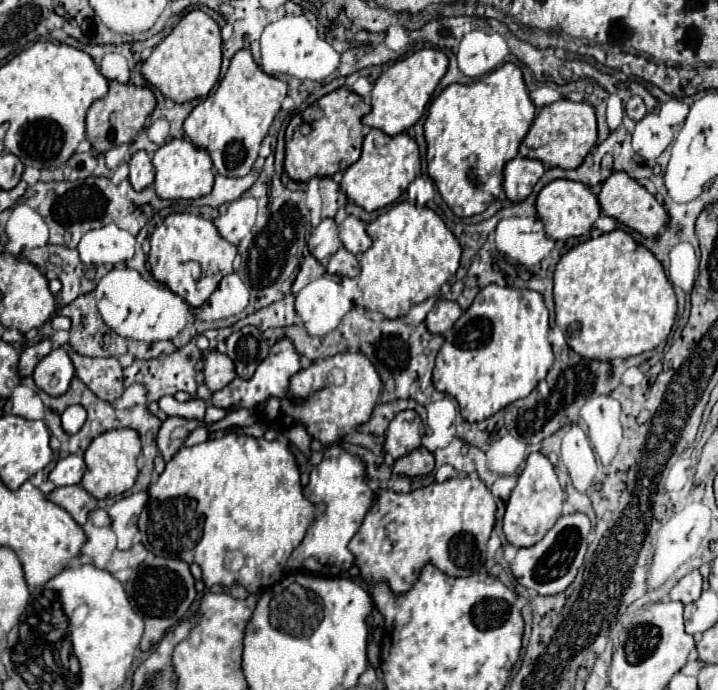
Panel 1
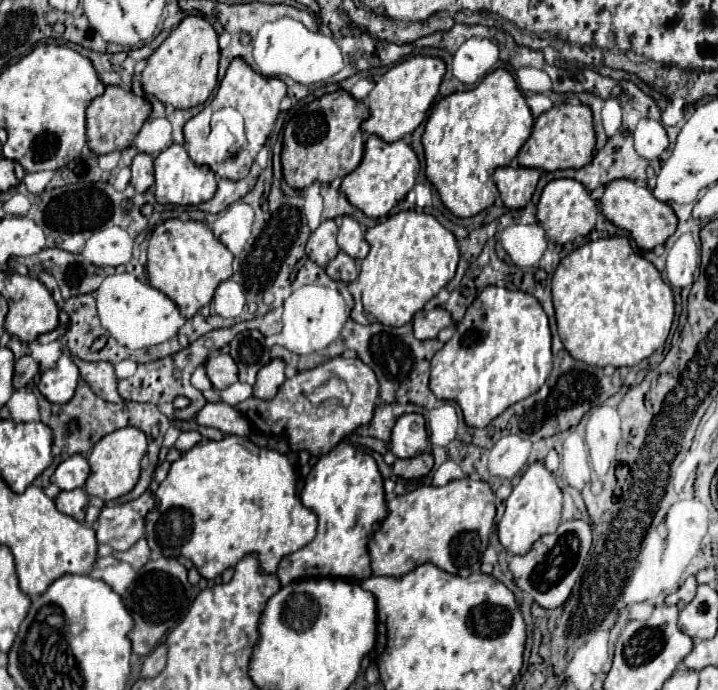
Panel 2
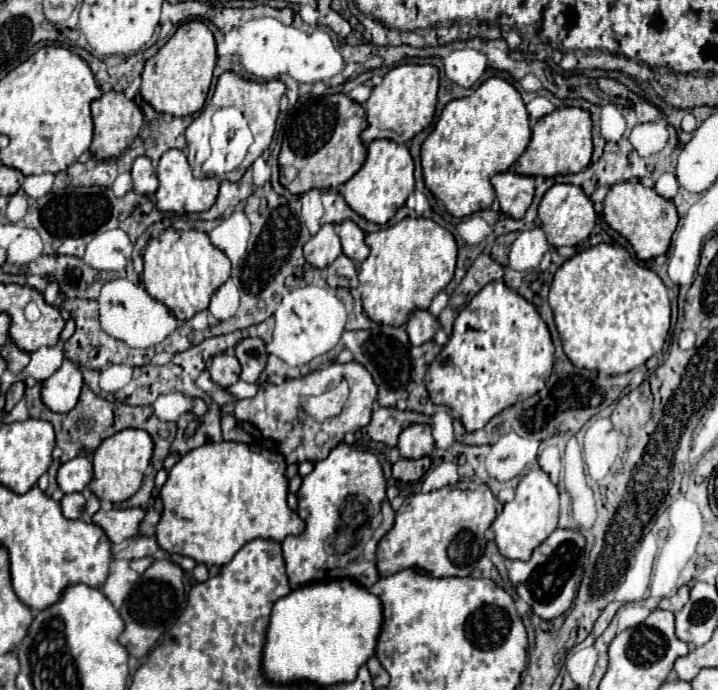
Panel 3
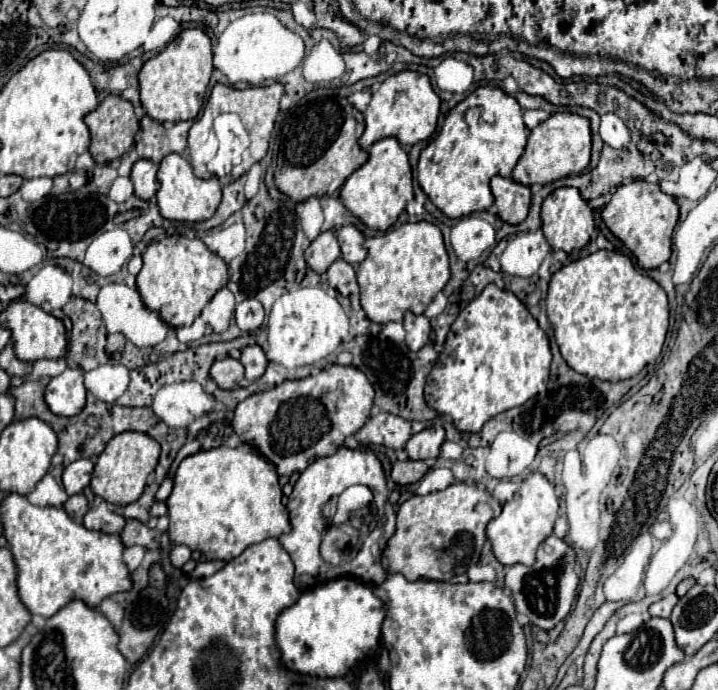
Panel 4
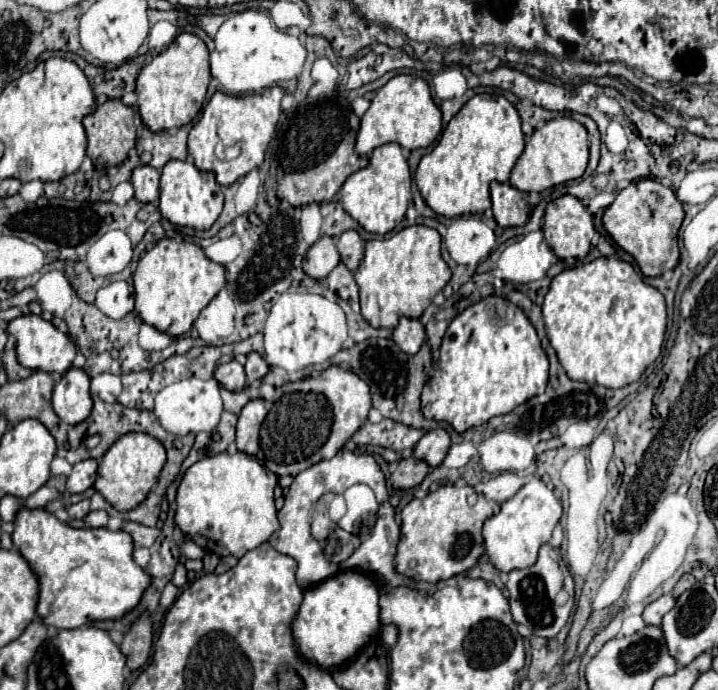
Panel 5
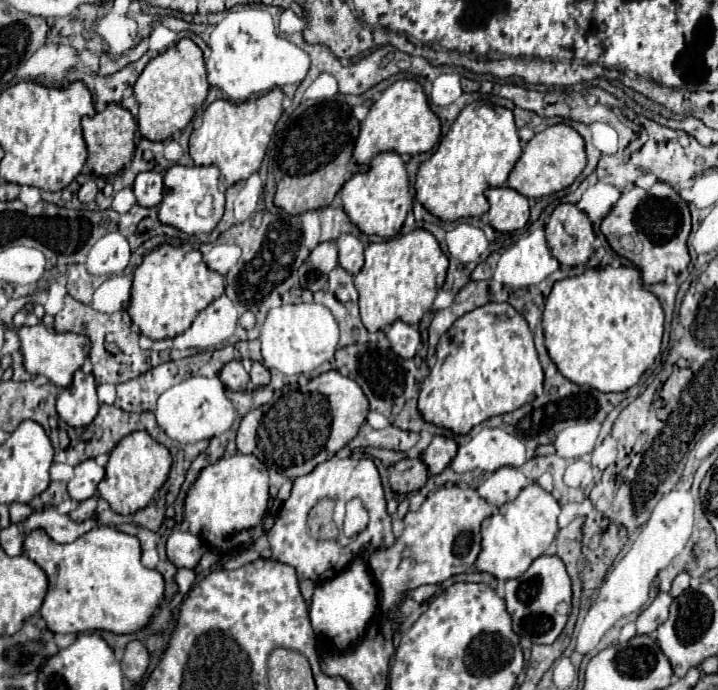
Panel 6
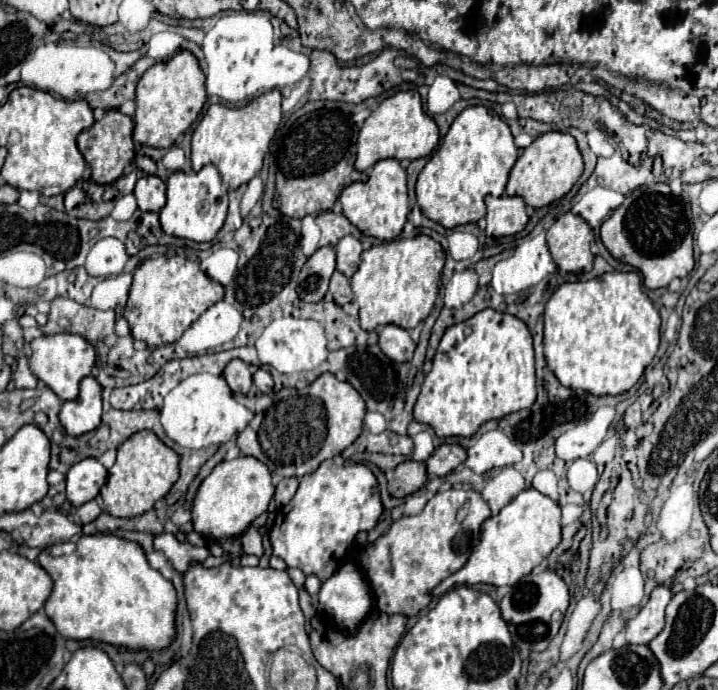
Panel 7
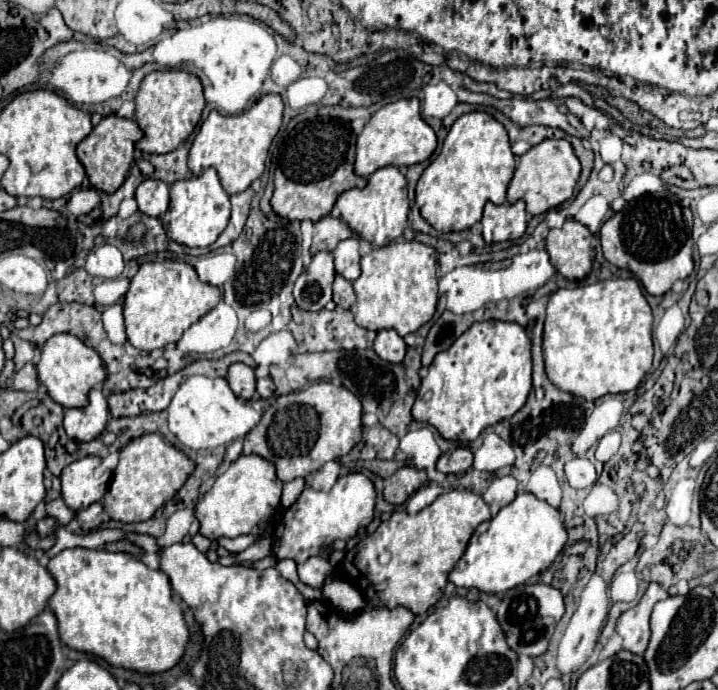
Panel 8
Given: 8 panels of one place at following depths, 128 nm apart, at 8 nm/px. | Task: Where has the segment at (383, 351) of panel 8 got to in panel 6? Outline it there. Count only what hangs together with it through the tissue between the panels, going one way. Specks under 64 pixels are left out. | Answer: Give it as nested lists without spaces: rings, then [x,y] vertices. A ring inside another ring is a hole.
[[[396,320],[390,330],[386,332],[388,340],[390,340],[390,346],[392,350],[398,354],[398,356],[404,356],[404,358],[412,358],[420,346],[420,330],[418,326],[410,326],[402,320]]]

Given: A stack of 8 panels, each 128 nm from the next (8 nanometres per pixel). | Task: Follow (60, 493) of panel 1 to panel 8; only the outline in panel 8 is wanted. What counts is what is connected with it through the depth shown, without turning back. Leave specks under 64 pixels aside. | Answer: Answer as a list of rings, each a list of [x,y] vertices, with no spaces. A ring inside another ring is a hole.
[[[94,502],[88,508],[76,512],[76,520],[78,520],[78,524],[80,524],[80,528],[84,532],[96,530],[102,524],[102,504],[100,502]]]

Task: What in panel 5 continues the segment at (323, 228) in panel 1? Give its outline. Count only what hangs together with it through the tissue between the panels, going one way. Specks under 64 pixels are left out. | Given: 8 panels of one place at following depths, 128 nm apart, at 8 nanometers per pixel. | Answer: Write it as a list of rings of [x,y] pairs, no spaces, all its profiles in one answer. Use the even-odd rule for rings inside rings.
[[[322,236],[304,256],[304,272],[314,280],[324,280],[340,262],[340,254],[332,236]]]

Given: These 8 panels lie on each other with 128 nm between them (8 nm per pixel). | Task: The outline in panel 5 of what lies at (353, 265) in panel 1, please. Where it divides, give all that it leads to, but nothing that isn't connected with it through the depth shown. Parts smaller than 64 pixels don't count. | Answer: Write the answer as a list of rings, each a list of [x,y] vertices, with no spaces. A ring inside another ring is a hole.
[[[338,264],[338,266],[328,274],[328,287],[332,292],[336,292],[340,298],[344,298],[344,300],[348,300],[348,302],[356,302],[356,300],[358,300],[356,280],[354,280],[352,272],[350,272],[344,264]]]

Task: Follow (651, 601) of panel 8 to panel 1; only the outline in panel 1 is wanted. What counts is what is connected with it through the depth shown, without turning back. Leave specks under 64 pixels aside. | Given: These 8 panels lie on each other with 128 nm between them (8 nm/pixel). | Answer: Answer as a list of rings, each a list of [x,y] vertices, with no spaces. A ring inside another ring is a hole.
[[[692,570],[690,574],[686,574],[676,582],[676,586],[670,592],[670,598],[682,604],[690,604],[692,600],[700,598],[700,592],[702,592],[702,574],[700,570]]]

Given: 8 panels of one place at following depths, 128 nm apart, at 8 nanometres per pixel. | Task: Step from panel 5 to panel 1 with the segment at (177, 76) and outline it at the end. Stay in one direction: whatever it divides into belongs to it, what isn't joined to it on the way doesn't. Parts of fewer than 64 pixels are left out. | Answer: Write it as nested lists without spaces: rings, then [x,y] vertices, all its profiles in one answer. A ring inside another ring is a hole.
[[[192,10],[180,18],[172,32],[154,46],[148,60],[142,64],[144,78],[156,86],[166,98],[182,104],[194,98],[208,96],[220,76],[222,36],[220,26],[202,10]]]

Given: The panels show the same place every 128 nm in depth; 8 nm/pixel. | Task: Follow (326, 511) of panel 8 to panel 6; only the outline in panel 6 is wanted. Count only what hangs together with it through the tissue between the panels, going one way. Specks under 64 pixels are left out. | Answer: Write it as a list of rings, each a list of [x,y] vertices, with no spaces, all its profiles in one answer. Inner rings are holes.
[[[330,458],[322,464],[318,464],[310,474],[298,476],[292,486],[290,498],[282,504],[274,526],[268,530],[268,542],[272,550],[272,558],[280,560],[284,564],[290,564],[296,568],[298,580],[312,580],[312,582],[324,582],[330,580],[332,576],[338,576],[340,570],[346,568],[346,564],[356,556],[356,554],[372,554],[380,548],[390,548],[394,544],[394,534],[392,534],[392,522],[390,514],[386,510],[386,500],[384,500],[384,488],[382,480],[378,474],[376,464],[372,458]],[[332,496],[342,496],[344,500],[352,496],[360,496],[368,510],[370,510],[370,524],[366,530],[362,530],[354,542],[348,548],[336,546],[336,542],[330,540],[316,540],[310,536],[306,520],[308,512],[312,506],[322,500],[322,498],[332,498]]]

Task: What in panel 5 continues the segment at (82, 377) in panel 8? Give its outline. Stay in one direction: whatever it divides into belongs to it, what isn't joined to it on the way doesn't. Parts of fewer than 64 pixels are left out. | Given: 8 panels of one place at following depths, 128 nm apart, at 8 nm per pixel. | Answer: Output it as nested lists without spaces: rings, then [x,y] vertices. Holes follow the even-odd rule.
[[[34,314],[18,316],[12,322],[8,322],[6,332],[16,338],[18,362],[22,366],[32,370],[44,370],[44,372],[60,372],[60,374],[64,374],[72,366],[72,360],[76,356],[74,340],[70,340],[68,334],[62,334],[52,322],[44,320],[42,316],[34,316]]]

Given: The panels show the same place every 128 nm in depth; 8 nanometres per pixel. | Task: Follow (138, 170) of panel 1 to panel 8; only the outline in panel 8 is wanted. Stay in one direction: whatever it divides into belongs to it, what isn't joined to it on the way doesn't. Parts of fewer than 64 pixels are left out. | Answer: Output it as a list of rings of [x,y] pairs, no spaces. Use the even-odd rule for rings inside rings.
[[[146,178],[136,188],[136,202],[140,212],[158,218],[168,210],[168,186],[162,180]]]

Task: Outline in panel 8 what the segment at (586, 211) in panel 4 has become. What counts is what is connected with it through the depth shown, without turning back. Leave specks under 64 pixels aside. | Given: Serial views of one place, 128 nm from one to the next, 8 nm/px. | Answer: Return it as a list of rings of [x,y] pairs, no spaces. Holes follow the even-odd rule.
[[[568,218],[562,228],[550,230],[546,250],[554,268],[568,280],[582,280],[592,270],[592,234],[574,218]]]

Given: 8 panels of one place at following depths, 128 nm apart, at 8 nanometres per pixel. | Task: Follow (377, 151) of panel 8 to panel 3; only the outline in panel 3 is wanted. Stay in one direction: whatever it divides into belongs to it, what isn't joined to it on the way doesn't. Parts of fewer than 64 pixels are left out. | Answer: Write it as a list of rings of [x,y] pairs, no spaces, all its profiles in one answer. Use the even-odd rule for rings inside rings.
[[[400,64],[394,66],[378,86],[374,86],[368,102],[364,104],[368,116],[368,128],[362,132],[364,142],[376,138],[386,138],[398,144],[412,140],[420,130],[424,130],[436,112],[438,94],[438,68],[432,64]]]

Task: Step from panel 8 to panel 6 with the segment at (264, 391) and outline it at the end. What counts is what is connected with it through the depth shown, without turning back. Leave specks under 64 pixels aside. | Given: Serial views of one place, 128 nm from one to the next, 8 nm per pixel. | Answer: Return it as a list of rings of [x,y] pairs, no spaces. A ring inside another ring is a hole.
[[[254,362],[250,370],[250,380],[254,386],[264,386],[270,382],[270,370],[262,362]]]

